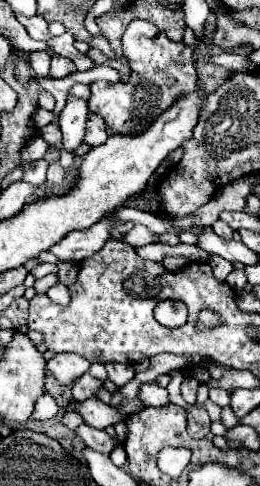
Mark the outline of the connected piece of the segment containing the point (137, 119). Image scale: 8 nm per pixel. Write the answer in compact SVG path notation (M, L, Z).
M163 35L163 41L151 41L151 43L163 43L163 59L153 67L153 71L149 71L147 75L139 75L139 73L131 73L131 77L129 77L129 81L119 81L119 83L109 83L109 81L95 81L95 83L91 83L89 85L89 89L91 89L91 97L89 97L89 109L93 109L93 111L99 111L101 115L103 115L103 119L105 119L105 123L115 131L115 133L135 133L135 131L141 131L141 129L145 129L149 123L151 123L151 119L155 119L159 113L163 113L167 107L171 107L173 105L173 101L181 95L181 93L189 93L189 91L193 91L195 87L197 87L197 73L195 73L195 67L193 67L193 59L191 59L191 55L193 55L193 51L189 49L189 47L185 47L183 43L171 43L171 41L165 41L165 35Z

